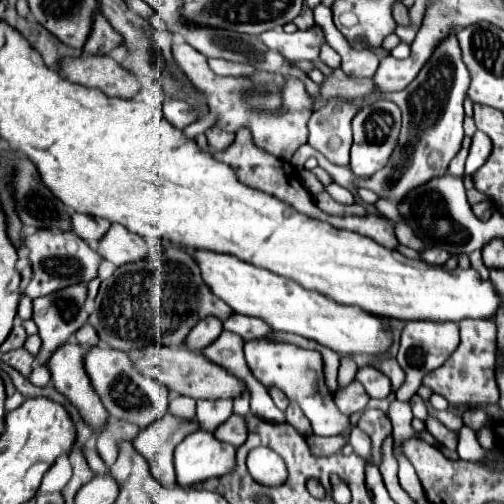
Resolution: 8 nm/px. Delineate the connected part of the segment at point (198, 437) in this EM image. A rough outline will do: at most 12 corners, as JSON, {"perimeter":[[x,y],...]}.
{"perimeter":[[206,431],[174,449],[176,485],[232,469],[236,449]]}

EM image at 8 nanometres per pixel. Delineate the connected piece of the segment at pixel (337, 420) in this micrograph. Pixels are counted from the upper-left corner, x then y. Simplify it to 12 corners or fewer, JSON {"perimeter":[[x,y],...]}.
{"perimeter":[[250,339],[246,363],[266,389],[296,401],[314,435],[340,435],[348,417],[324,385],[322,355]]}

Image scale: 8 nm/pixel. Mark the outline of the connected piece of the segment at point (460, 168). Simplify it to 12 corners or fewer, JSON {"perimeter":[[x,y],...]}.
{"perimeter":[[464,137],[462,149],[448,165],[448,173],[462,177],[470,139]]}

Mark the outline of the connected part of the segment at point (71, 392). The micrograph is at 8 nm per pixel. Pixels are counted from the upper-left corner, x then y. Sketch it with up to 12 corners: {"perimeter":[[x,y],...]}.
{"perimeter":[[68,341],[48,359],[54,385],[96,429],[108,411],[82,367],[86,347]]}

